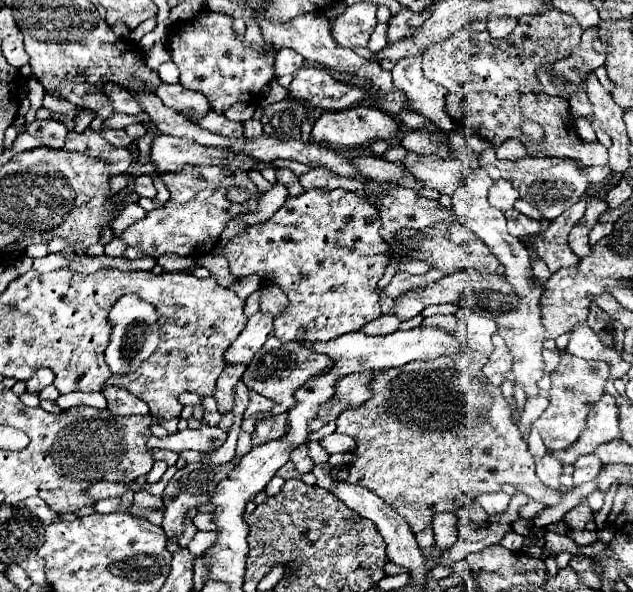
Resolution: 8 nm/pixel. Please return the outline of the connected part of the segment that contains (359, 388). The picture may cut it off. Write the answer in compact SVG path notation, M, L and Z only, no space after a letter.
M356 372L356 374L348 374L344 378L340 378L336 382L336 396L334 400L328 400L324 404L324 408L320 408L318 418L322 418L324 422L334 422L348 406L354 404L364 404L366 400L372 398L370 394L370 382L374 378L374 372Z

